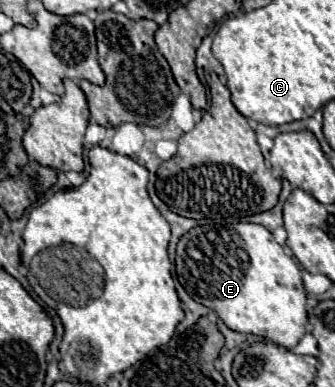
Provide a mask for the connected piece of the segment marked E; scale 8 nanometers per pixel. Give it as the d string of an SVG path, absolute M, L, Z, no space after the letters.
M198 225L190 229L176 247L176 275L186 293L216 311L232 331L254 333L286 349L296 347L306 333L308 313L302 271L262 225Z

